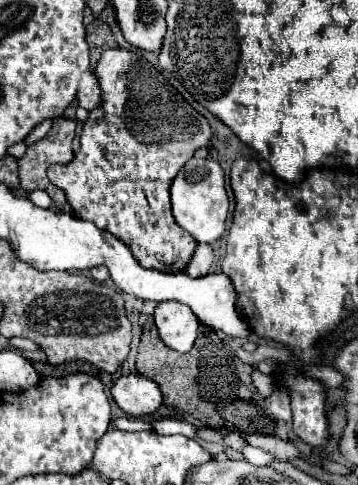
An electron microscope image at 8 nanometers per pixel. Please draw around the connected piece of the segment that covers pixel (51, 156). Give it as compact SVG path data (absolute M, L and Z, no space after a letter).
M54 119L52 129L48 135L34 145L30 145L20 159L20 185L28 193L34 189L48 191L50 197L54 197L60 189L52 185L46 177L46 169L52 163L68 163L72 153L72 139L74 139L76 123L72 119Z

